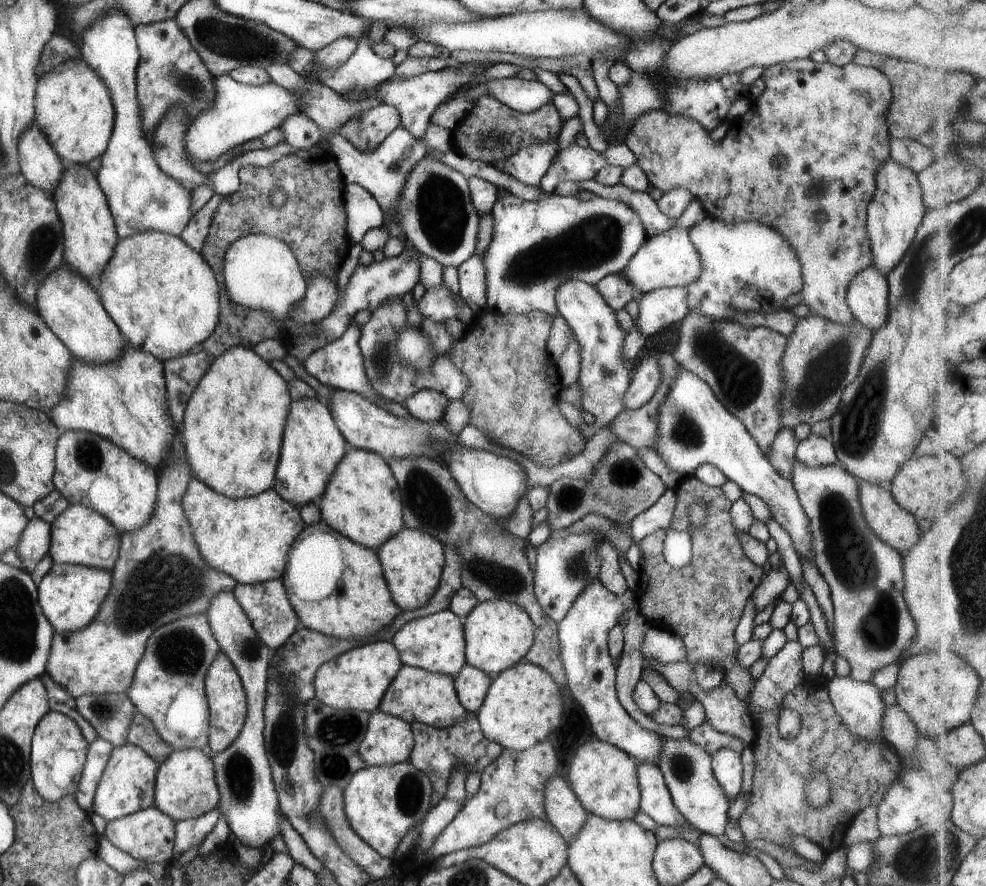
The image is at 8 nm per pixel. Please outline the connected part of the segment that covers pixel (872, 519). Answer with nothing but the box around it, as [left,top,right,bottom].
[856,479,924,553]

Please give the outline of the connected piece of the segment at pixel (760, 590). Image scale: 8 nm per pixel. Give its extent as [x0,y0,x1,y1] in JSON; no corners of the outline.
[751,559,791,612]

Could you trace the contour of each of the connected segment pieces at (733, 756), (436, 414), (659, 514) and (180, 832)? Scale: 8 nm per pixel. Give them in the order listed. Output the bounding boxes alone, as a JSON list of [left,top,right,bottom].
[[711,746,743,802],[405,389,450,422],[630,487,675,542],[172,810,219,860]]

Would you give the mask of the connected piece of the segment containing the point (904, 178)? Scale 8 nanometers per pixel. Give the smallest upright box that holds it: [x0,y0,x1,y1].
[866,156,927,275]

